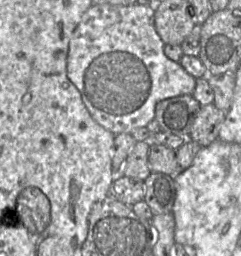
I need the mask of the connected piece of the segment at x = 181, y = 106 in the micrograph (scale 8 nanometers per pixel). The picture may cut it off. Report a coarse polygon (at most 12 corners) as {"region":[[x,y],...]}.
{"region":[[192,95],[162,100],[161,132],[187,137],[201,104]]}

